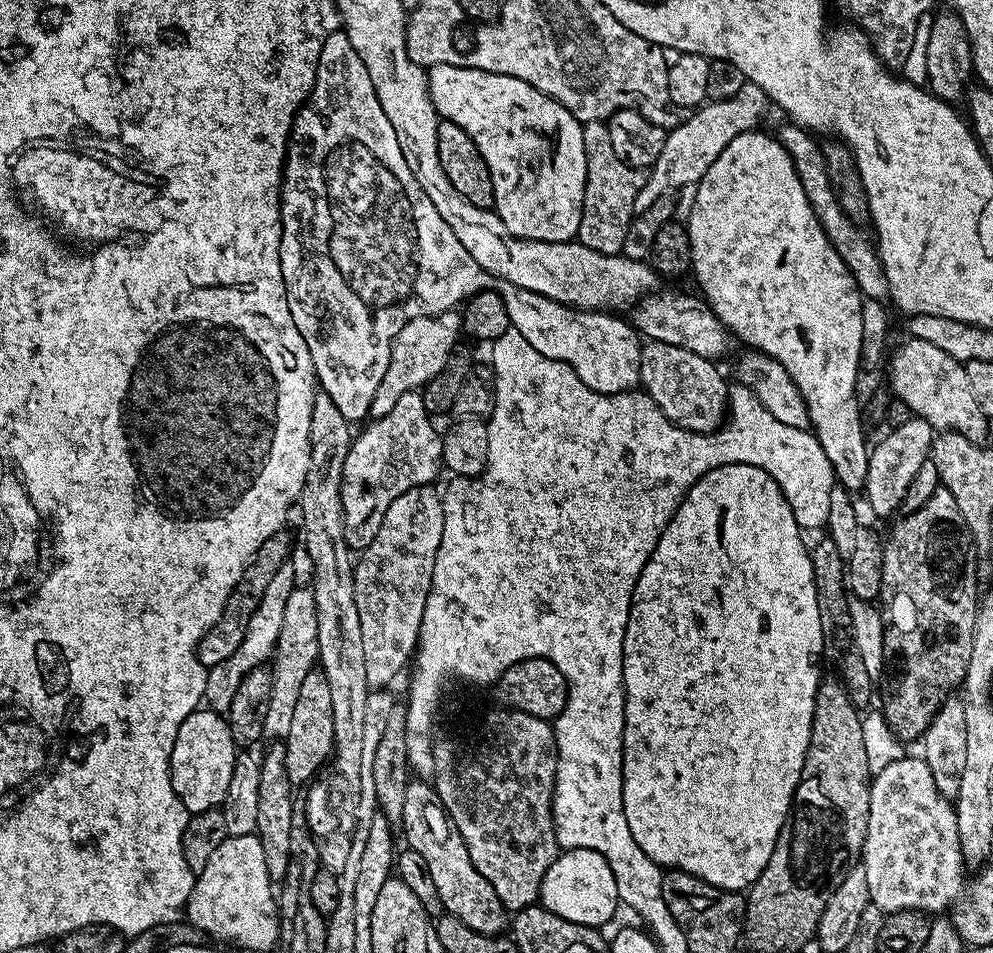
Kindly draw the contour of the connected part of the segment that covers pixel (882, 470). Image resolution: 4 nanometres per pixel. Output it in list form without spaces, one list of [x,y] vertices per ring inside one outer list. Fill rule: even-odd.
[[[913,417],[910,422],[899,428],[891,429],[888,436],[874,444],[869,451],[867,478],[864,495],[873,514],[886,518],[902,505],[908,486],[915,478],[918,469],[931,453],[934,430],[925,419]]]

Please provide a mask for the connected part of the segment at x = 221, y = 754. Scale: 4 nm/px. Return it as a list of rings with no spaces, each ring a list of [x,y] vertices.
[[[207,706],[197,708],[178,726],[178,738],[174,738],[174,750],[170,754],[170,778],[174,794],[178,794],[189,814],[219,809],[223,805],[237,755],[238,747],[227,719]]]

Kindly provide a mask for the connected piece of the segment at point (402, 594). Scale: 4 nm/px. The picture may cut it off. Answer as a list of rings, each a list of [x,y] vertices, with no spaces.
[[[423,484],[417,488],[406,490],[406,494],[398,494],[398,498],[394,498],[394,502],[390,502],[390,510],[386,510],[386,518],[382,518],[382,526],[378,526],[378,534],[374,534],[374,542],[370,542],[370,546],[359,553],[352,569],[354,574],[354,602],[358,606],[358,619],[362,622],[362,650],[366,654],[366,678],[368,679],[368,687],[372,690],[383,689],[404,667],[407,669],[418,647],[422,618],[426,606],[429,604],[428,595],[432,589],[432,576],[436,573],[434,562],[438,558],[438,546],[442,542],[442,530],[444,529],[444,502],[441,493],[435,492],[434,489],[432,484]]]

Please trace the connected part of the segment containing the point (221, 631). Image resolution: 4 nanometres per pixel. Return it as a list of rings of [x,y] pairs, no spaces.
[[[288,530],[270,534],[270,538],[262,542],[262,546],[256,552],[256,559],[245,568],[243,578],[230,594],[222,618],[198,642],[196,657],[204,668],[210,669],[225,661],[242,645],[243,639],[246,638],[246,626],[250,622],[250,616],[254,614],[254,610],[258,610],[258,602],[262,602],[262,594],[266,594],[266,586],[270,586],[274,574],[278,574],[278,570],[282,570],[282,566],[289,563],[291,556],[288,555],[291,552],[292,536]]]

